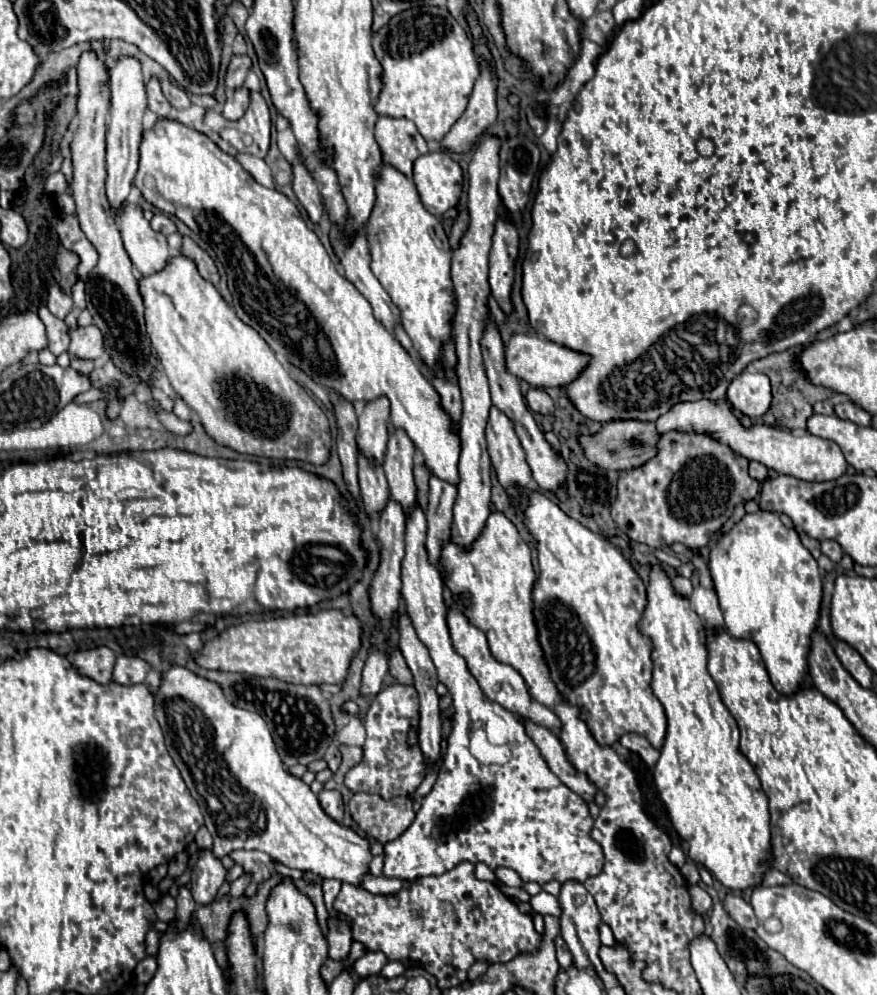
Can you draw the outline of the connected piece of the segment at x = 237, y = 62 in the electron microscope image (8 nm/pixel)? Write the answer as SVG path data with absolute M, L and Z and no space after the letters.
M234 56L228 64L226 76L224 76L224 86L226 90L236 90L244 86L246 72L250 70L250 58L248 56Z

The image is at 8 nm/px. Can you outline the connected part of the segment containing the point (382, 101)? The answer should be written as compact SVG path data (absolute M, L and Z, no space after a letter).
M438 6L410 8L394 16L382 30L374 34L372 48L378 62L382 64L382 90L378 94L378 102L374 110L380 116L408 118L418 126L418 132L424 136L426 142L430 140L440 142L450 130L450 126L466 110L474 82L480 76L480 66L472 52L472 40L468 38L466 30L446 8L438 8Z

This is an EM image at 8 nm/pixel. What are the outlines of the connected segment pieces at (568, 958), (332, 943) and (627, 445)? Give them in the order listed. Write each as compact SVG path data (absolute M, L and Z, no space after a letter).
M560 935L555 940L555 946L556 946L556 957L558 963L560 964L560 968L568 969L573 963L572 960L573 958L566 943L564 942L563 938Z
M330 916L328 918L328 946L330 946L330 958L344 960L346 952L350 952L352 944L352 928L350 922Z
M610 420L602 422L602 428L596 434L578 434L578 444L584 456L606 470L632 470L646 464L658 452L660 434L654 422L640 422L640 420Z

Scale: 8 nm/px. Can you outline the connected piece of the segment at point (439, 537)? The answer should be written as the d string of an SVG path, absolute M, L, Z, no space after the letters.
M430 476L430 504L426 508L428 518L428 556L436 564L442 544L450 538L450 524L452 524L452 506L456 500L456 486L440 480L438 476Z

